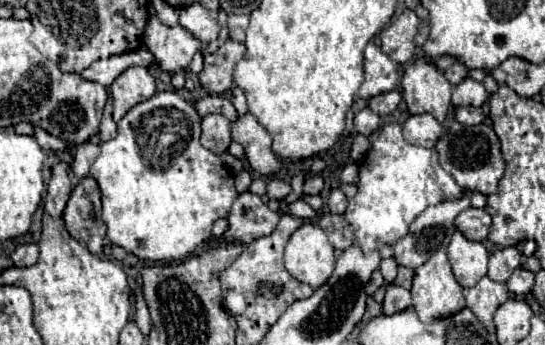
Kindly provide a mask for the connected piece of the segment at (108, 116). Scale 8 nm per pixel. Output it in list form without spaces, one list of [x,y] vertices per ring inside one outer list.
[[[108,100],[106,102],[106,108],[104,108],[104,116],[102,116],[102,122],[100,122],[100,142],[106,142],[110,138],[116,136],[116,122],[112,120],[112,102]]]

